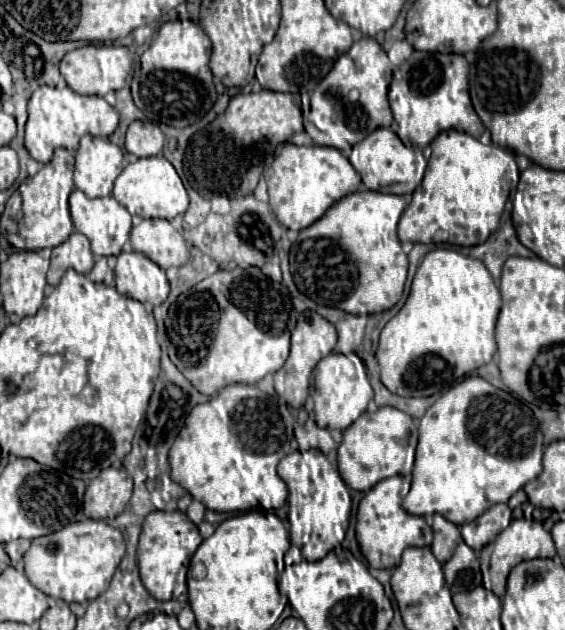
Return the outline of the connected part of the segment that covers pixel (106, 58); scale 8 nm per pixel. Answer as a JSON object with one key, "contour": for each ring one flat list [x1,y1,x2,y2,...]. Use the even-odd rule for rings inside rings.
{"contour":[[85,44,80,49,74,49,64,55,60,61,60,73,64,75,68,87,80,95,98,95,104,97,108,91,118,91,124,87,126,77,132,69,134,53,128,47,118,47,110,44]]}

